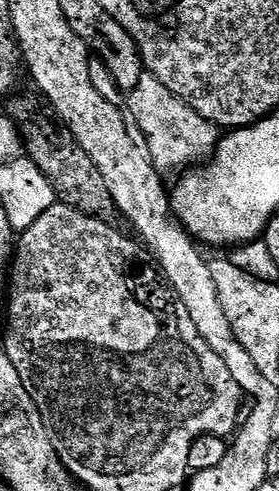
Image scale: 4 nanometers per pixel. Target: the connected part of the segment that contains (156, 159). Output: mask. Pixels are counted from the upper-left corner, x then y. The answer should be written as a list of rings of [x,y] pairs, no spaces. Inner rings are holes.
[[[151,79],[149,85],[151,88],[148,91],[136,89],[130,92],[129,99],[132,99],[132,103],[129,115],[134,126],[138,127],[139,132],[147,139],[155,168],[160,173],[175,170],[178,172],[200,161],[210,160],[215,154],[215,148],[219,146],[220,128],[201,117],[201,113],[194,111],[188,103],[181,101],[169,89],[165,89],[161,81]]]

